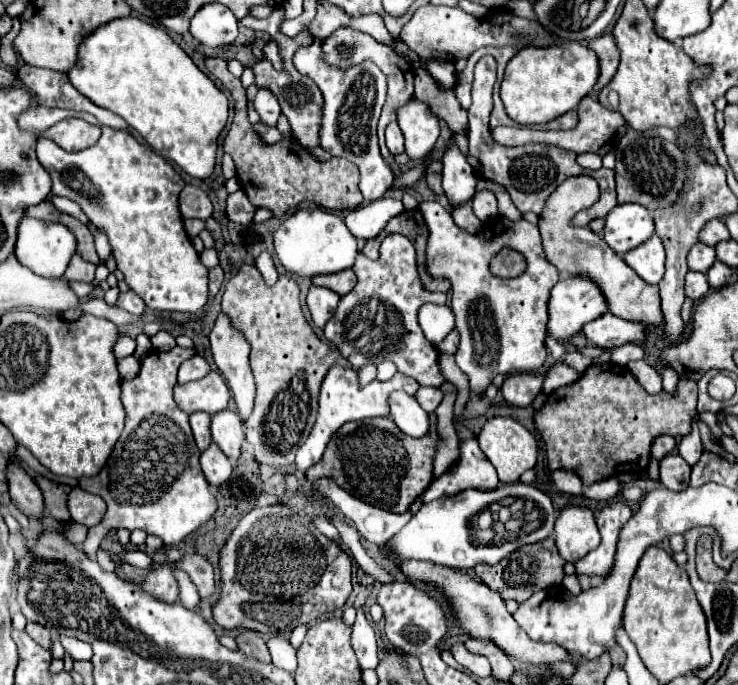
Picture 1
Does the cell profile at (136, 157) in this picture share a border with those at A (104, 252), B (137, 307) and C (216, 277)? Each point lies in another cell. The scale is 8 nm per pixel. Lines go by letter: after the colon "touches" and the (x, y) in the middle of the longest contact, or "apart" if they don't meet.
A: touches (104, 236)
B: touches (139, 297)
C: touches (208, 281)

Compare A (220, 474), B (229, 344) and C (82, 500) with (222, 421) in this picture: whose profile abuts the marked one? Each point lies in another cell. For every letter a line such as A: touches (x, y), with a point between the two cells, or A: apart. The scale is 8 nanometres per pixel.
A: touches (222, 451)
B: touches (240, 417)
C: apart

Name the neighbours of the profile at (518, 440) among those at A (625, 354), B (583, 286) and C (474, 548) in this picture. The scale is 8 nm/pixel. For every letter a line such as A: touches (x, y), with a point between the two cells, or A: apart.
A: apart
B: apart
C: touches (508, 483)

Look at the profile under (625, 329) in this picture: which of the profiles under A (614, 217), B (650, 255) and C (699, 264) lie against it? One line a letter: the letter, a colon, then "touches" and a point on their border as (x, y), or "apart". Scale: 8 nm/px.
A: apart
B: apart
C: apart

